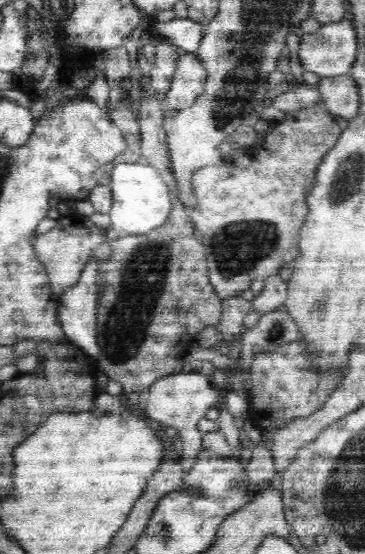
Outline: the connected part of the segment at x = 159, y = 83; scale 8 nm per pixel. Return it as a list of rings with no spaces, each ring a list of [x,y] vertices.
[[[165,40],[157,41],[155,63],[150,70],[150,82],[155,91],[167,94],[167,90],[171,88],[171,80],[175,70],[177,70],[179,54],[184,51],[181,47],[169,44]]]

